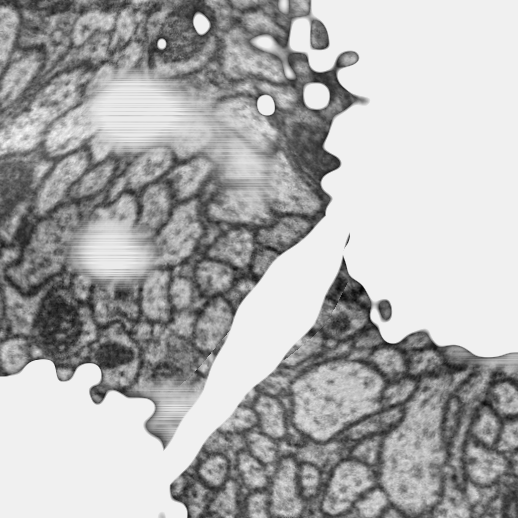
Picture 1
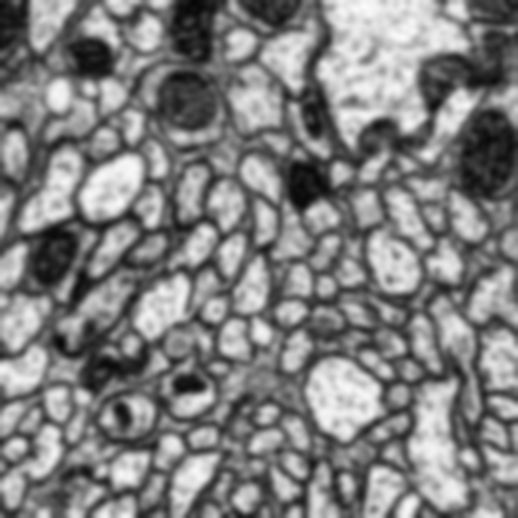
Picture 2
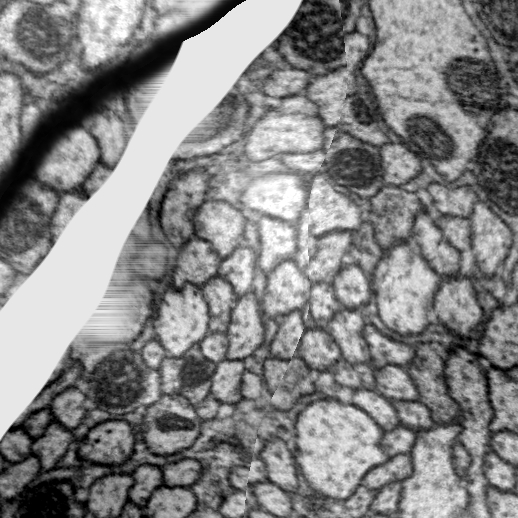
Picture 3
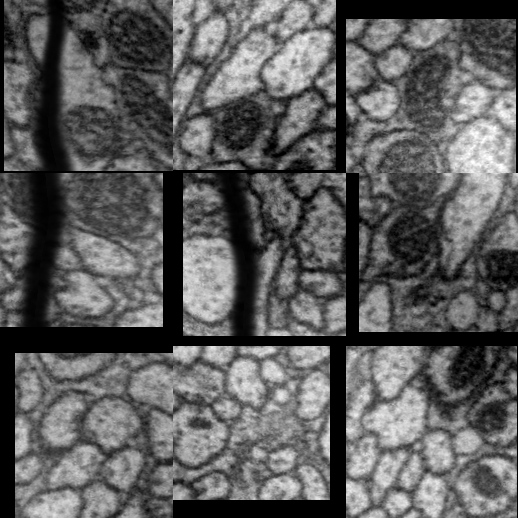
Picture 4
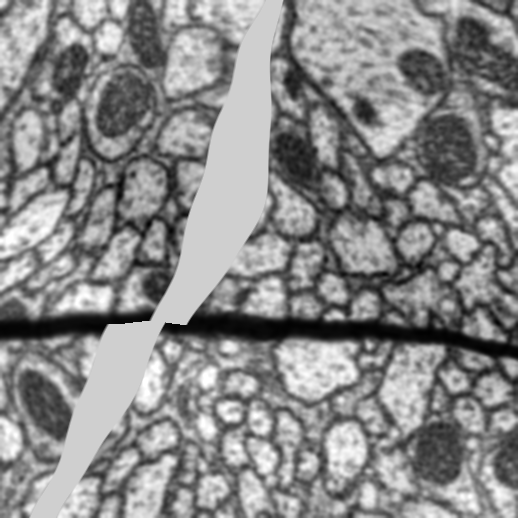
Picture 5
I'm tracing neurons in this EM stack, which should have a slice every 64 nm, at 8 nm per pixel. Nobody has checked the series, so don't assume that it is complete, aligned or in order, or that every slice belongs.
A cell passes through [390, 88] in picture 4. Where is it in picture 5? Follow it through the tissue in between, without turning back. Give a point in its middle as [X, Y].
[109, 40]

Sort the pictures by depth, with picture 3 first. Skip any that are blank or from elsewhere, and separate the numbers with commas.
3, 1, 2, 4, 5

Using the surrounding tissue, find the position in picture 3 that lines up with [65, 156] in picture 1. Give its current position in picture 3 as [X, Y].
[61, 199]

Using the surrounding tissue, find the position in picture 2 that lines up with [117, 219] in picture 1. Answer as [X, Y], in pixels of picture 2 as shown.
[174, 289]

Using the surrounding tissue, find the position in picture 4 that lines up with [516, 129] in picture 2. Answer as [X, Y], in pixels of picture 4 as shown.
[143, 179]

